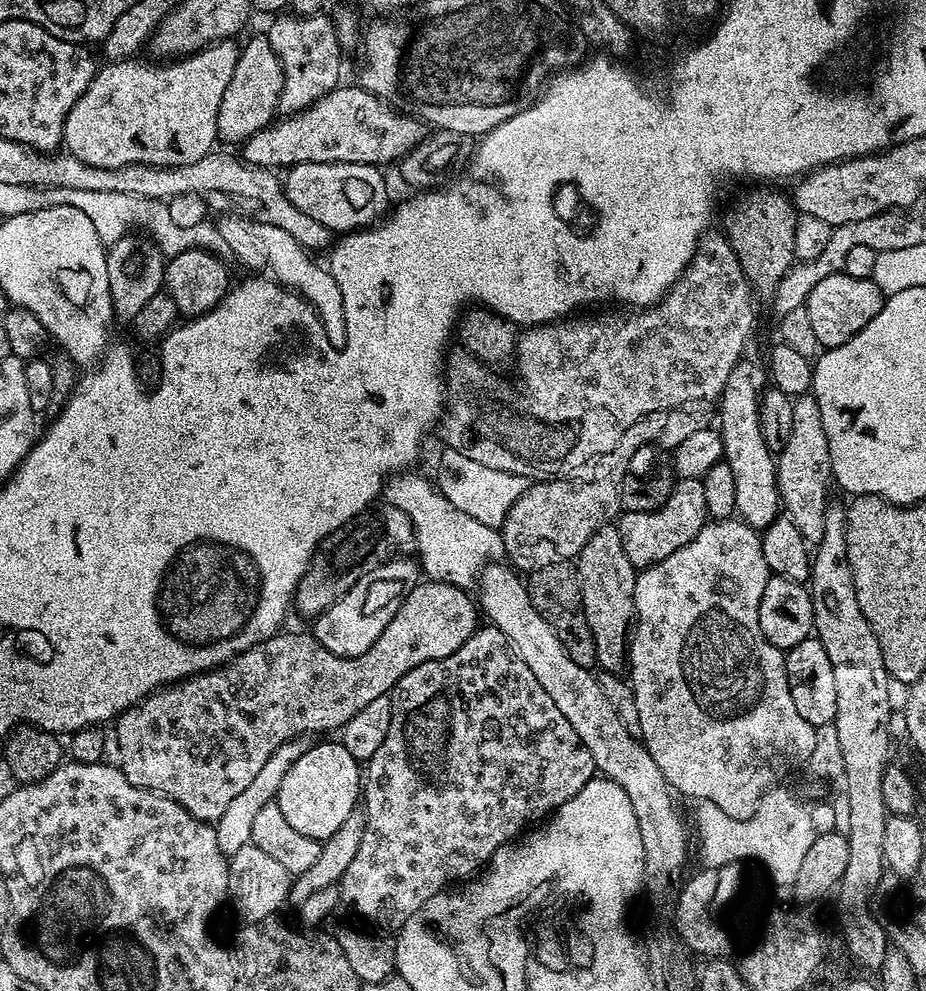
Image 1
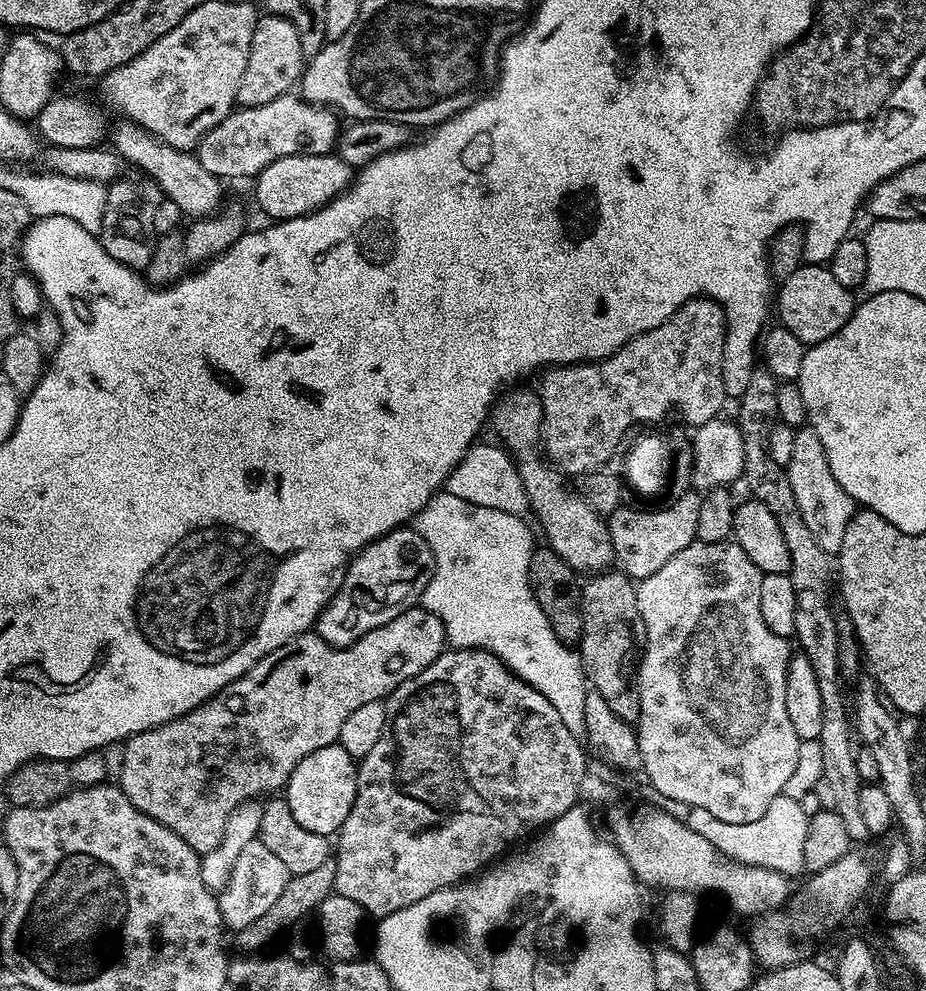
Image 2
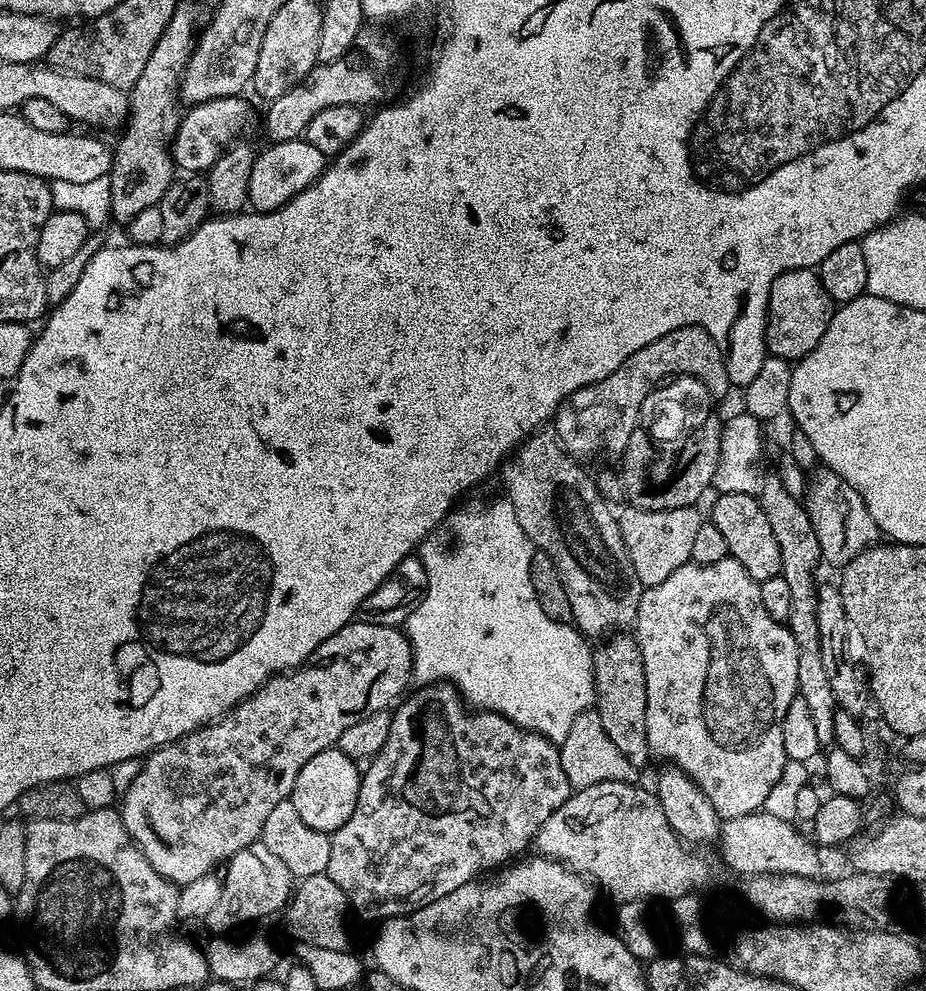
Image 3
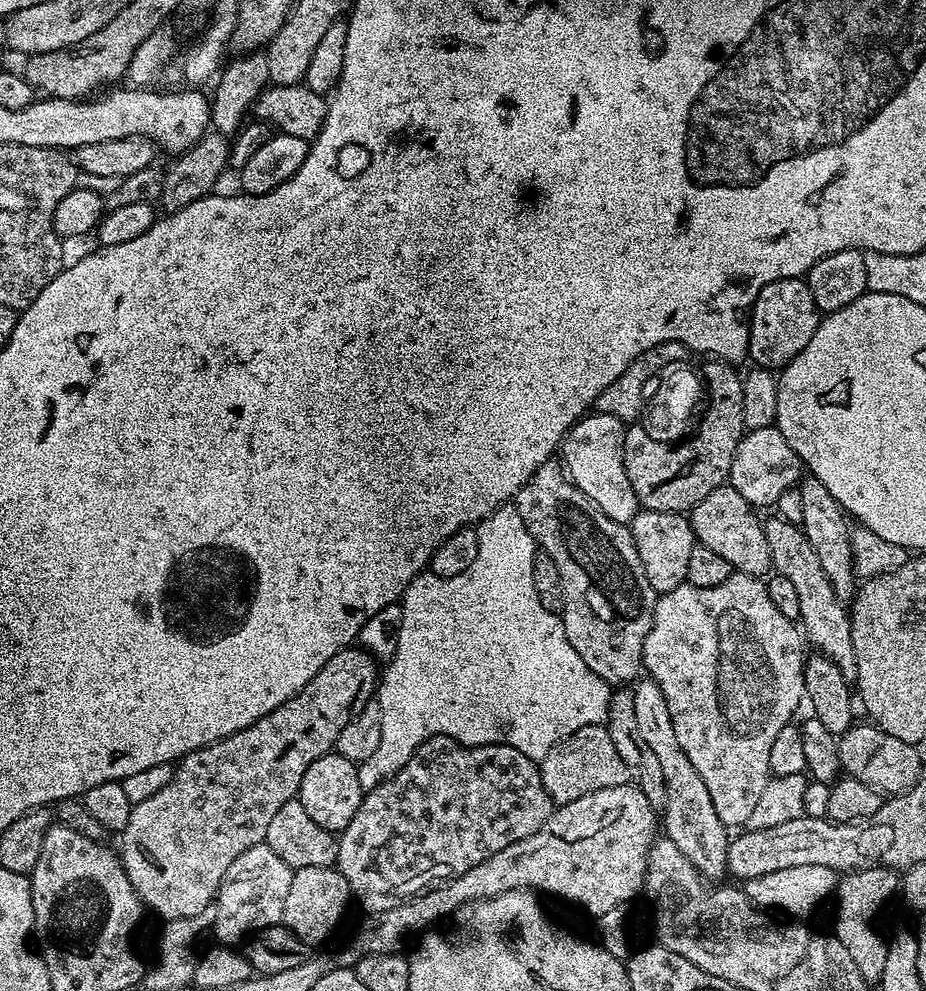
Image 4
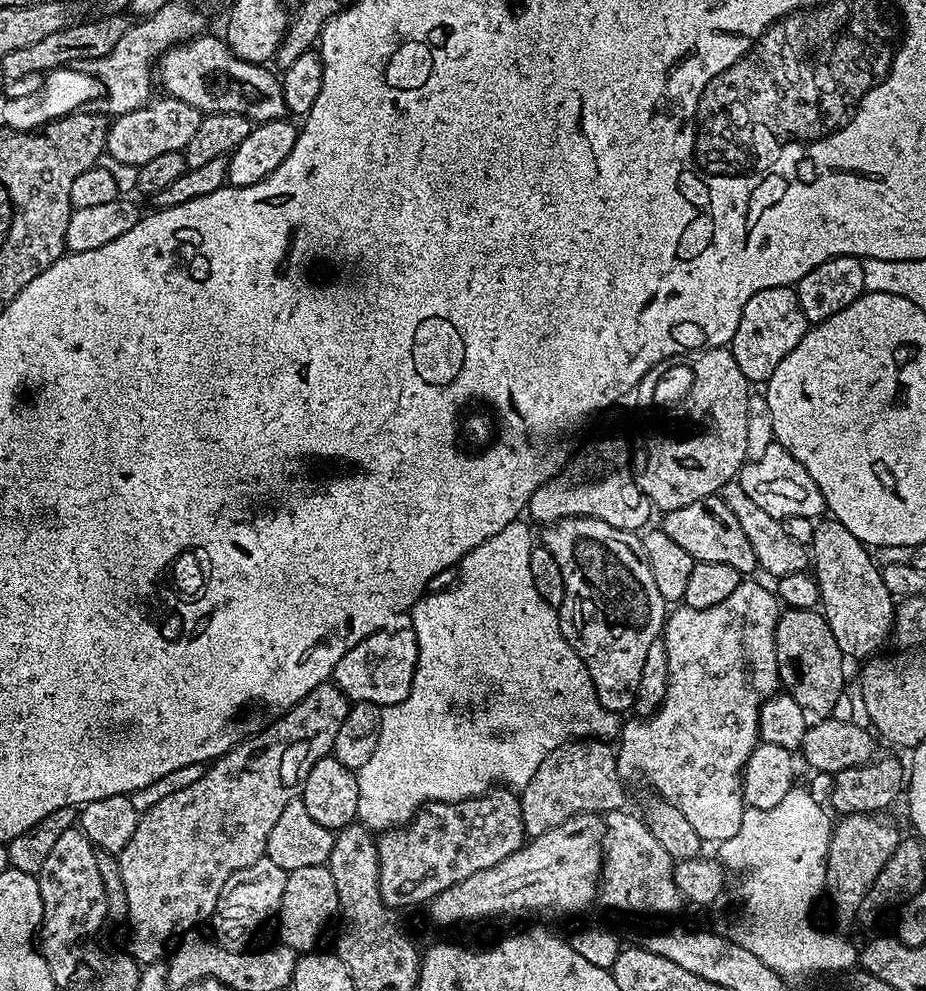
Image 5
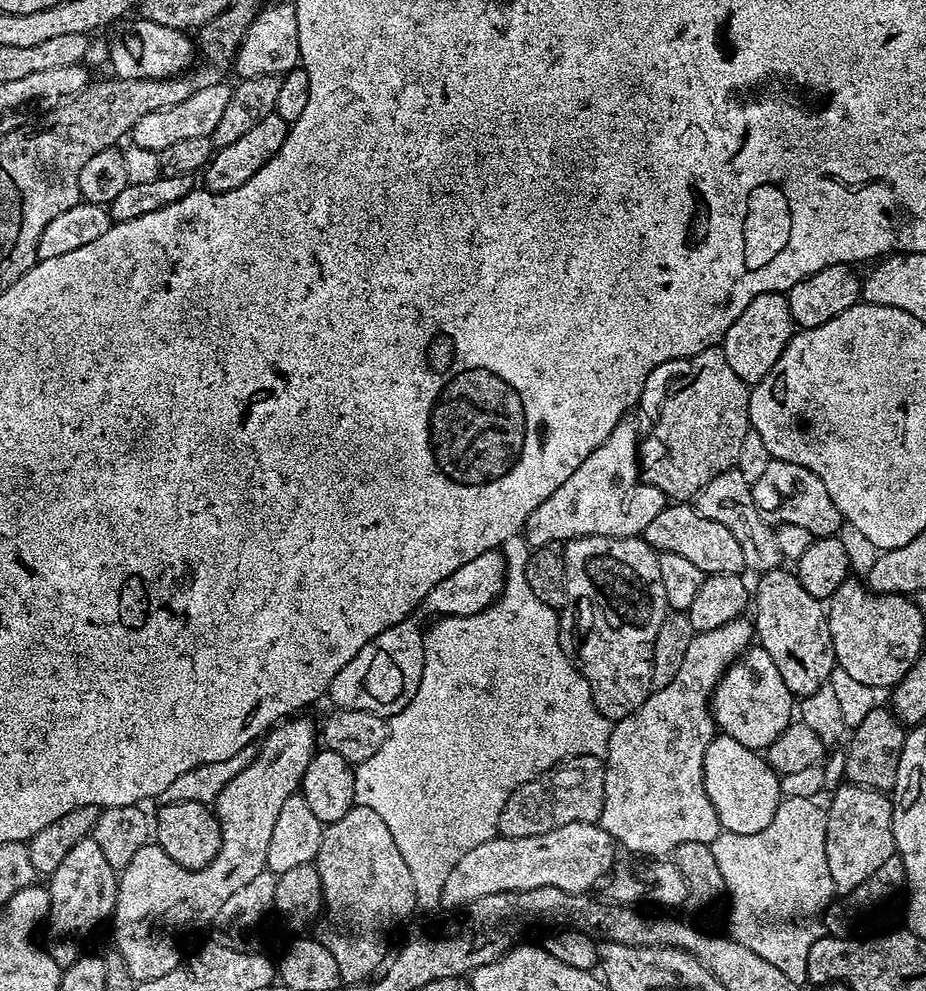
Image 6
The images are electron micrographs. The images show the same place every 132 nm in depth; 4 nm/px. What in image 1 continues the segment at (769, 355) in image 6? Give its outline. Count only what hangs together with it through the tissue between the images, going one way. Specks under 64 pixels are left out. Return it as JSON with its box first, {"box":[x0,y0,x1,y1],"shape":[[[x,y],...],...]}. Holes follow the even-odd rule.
{"box":[806,271,885,349],"shape":[[[843,271],[822,278],[822,282],[810,290],[806,301],[810,327],[814,330],[817,345],[821,349],[842,346],[842,342],[858,334],[858,330],[862,330],[862,326],[866,326],[866,322],[878,314],[885,299],[885,293],[880,291],[871,278],[850,278]]]}

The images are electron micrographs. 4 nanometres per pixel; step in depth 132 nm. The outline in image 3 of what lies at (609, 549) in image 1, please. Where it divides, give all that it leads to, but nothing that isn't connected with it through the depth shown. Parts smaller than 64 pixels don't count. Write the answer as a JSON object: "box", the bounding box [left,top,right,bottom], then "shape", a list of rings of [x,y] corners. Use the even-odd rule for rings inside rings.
{"box":[592,634,650,770],"shape":[[[616,634],[601,644],[604,645],[595,649],[592,658],[596,687],[594,710],[602,718],[602,727],[606,729],[610,742],[614,742],[614,746],[618,746],[618,750],[622,750],[622,754],[626,754],[626,758],[630,758],[630,762],[640,770],[650,760],[646,738],[646,670],[642,650],[632,634]]]}

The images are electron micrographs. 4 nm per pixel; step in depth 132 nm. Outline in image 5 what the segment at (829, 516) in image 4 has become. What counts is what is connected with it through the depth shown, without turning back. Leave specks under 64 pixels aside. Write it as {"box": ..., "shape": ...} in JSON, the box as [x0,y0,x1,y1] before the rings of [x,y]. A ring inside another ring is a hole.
{"box":[810,518,897,658],"shape":[[[824,518],[816,526],[810,543],[810,564],[818,582],[824,620],[845,657],[871,658],[889,643],[897,601],[892,592],[886,590],[886,582],[882,582],[881,565],[872,561],[873,553],[861,540],[854,538],[854,534],[850,534],[842,522]]]}

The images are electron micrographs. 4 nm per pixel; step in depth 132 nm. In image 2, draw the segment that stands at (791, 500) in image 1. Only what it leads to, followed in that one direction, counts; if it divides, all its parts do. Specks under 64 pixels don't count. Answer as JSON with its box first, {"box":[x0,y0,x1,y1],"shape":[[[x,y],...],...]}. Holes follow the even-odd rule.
{"box":[787,426,858,554],"shape":[[[810,426],[796,429],[787,474],[807,529],[814,534],[822,550],[829,554],[839,553],[842,534],[846,534],[846,526],[858,511],[858,505],[846,490],[842,490],[842,486],[838,486],[838,478],[834,478],[834,470],[830,470],[830,462],[826,462],[826,450],[822,450],[822,442]]]}

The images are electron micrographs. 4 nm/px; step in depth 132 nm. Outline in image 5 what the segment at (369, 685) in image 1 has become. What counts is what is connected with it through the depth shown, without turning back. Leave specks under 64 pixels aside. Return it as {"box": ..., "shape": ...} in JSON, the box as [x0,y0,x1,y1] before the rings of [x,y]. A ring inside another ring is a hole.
{"box":[118,683,349,965],"shape":[[[335,683],[319,684],[286,714],[264,725],[241,744],[235,744],[225,756],[211,761],[186,790],[177,790],[162,798],[162,802],[150,806],[150,810],[140,813],[138,826],[134,826],[134,838],[130,838],[118,853],[128,903],[126,952],[139,965],[163,961],[166,949],[173,941],[193,931],[203,920],[211,921],[226,878],[265,859],[266,838],[270,830],[274,830],[274,822],[278,822],[288,803],[301,795],[312,767],[331,753],[334,738],[338,738],[338,729],[346,722],[349,707],[348,697],[340,693]]]}

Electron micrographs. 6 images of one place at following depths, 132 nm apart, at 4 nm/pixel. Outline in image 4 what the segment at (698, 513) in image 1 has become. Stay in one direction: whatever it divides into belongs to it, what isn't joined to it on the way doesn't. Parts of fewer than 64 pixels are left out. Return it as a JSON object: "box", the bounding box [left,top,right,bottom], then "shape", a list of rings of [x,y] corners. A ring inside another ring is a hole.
{"box":[630,508,696,594],"shape":[[[644,508],[637,512],[630,527],[638,558],[642,558],[642,570],[646,570],[646,578],[652,589],[663,594],[685,583],[690,550],[694,550],[696,545],[691,519],[682,512],[659,512]]]}

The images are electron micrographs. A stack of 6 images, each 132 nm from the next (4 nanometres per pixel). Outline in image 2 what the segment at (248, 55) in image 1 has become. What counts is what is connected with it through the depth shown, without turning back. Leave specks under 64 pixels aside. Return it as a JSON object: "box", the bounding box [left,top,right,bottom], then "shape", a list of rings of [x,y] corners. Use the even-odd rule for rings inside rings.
{"box":[236,14,306,108],"shape":[[[264,14],[254,26],[254,38],[250,38],[250,58],[246,58],[246,74],[236,95],[237,105],[241,108],[265,106],[280,95],[291,93],[304,74],[306,54],[298,30],[281,16]]]}

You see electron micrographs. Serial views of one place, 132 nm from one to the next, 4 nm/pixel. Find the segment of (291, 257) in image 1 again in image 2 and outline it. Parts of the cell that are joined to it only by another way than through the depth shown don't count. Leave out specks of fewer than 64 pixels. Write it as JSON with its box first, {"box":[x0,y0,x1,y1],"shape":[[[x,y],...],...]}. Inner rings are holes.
{"box":[111,119,223,219],"shape":[[[121,119],[116,129],[111,129],[111,147],[124,159],[125,163],[136,167],[151,180],[154,180],[164,192],[165,197],[178,206],[181,215],[189,219],[212,216],[223,203],[221,179],[210,174],[200,164],[197,155],[185,149],[178,149],[168,143],[162,143],[144,128],[131,120]]]}

